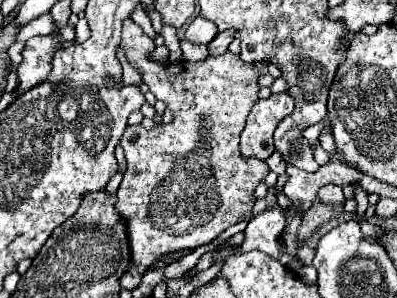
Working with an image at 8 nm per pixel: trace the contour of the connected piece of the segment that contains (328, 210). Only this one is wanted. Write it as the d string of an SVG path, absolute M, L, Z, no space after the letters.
M315 200L313 206L303 214L303 222L301 222L301 228L299 228L299 246L305 242L305 238L313 230L317 230L323 222L331 220L333 216L339 216L341 212L343 212L341 204L337 204L337 206L325 206L319 200Z

